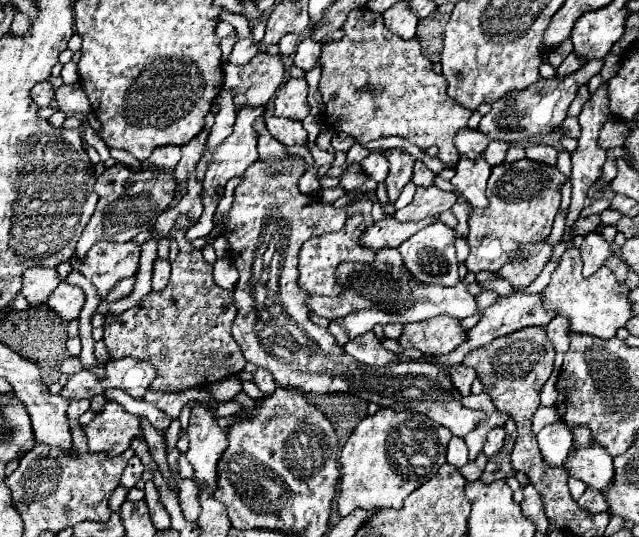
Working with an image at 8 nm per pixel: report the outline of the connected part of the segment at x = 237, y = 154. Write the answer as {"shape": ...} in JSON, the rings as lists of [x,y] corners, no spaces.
{"shape":[[[241,109],[241,113],[237,113],[237,121],[235,121],[235,129],[233,133],[213,151],[213,157],[211,157],[211,163],[209,163],[209,169],[205,173],[205,181],[203,181],[203,191],[201,191],[201,199],[203,199],[203,215],[201,215],[201,221],[197,221],[189,231],[187,231],[187,237],[193,241],[193,239],[199,239],[199,237],[207,237],[213,229],[213,217],[215,217],[215,209],[217,209],[217,203],[221,199],[219,191],[225,189],[227,181],[233,179],[233,177],[241,177],[245,173],[245,169],[259,159],[257,155],[257,133],[253,129],[253,121],[257,117],[265,115],[265,109]]]}

